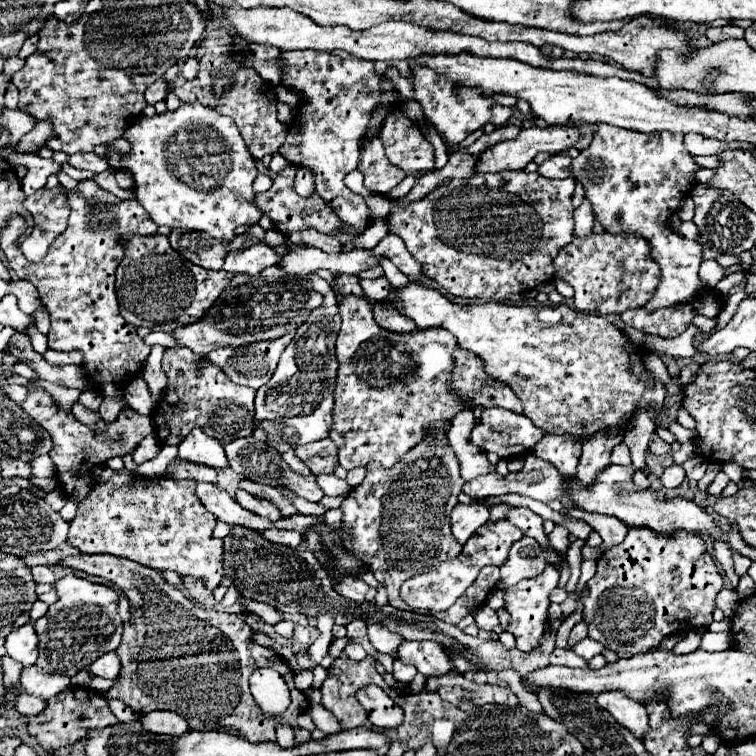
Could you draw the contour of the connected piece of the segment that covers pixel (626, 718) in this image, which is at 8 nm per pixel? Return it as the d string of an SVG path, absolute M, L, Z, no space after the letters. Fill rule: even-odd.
M605 691L597 695L597 703L609 711L623 727L629 727L633 735L641 739L645 735L645 729L649 729L649 717L645 707L639 701L633 701L629 695L621 691Z

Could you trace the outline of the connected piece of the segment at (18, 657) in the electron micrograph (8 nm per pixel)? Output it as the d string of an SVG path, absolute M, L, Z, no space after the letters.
M27 623L25 627L9 633L5 647L7 647L9 657L13 657L15 661L23 663L25 667L35 665L37 655L39 655L39 637L33 623Z

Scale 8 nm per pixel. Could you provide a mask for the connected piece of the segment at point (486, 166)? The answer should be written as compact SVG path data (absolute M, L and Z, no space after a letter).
M531 127L531 129L521 129L517 139L503 141L503 143L497 143L497 145L491 145L489 149L485 149L479 155L475 171L479 175L483 175L483 173L499 173L499 171L519 171L519 169L525 169L525 165L529 161L533 161L533 157L539 151L559 153L559 151L565 151L565 149L573 147L577 139L579 139L579 131L575 127L547 127L547 129Z

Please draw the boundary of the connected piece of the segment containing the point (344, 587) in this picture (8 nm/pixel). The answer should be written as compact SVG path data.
M343 577L339 583L335 583L335 591L339 591L343 597L349 597L355 603L365 603L365 593L369 591L369 585L353 577Z

